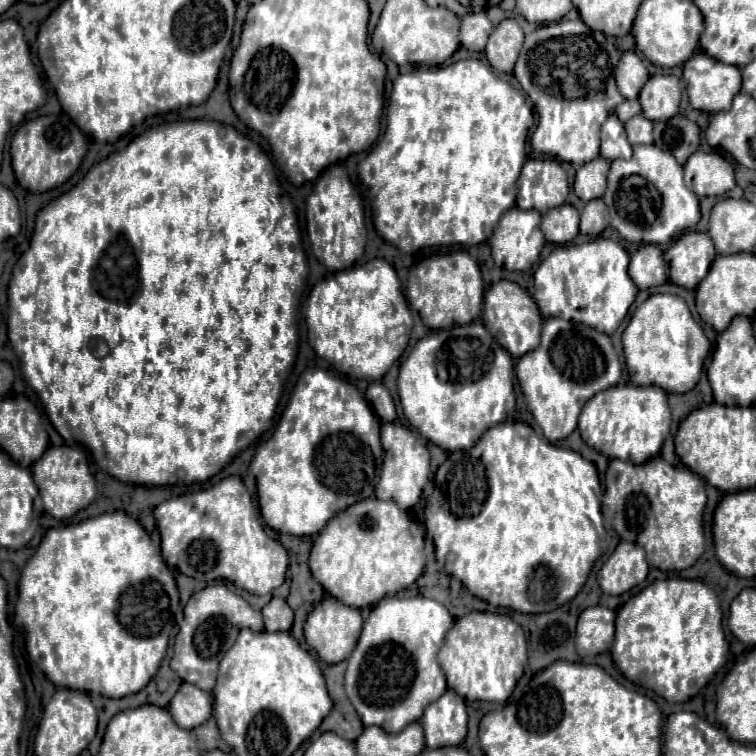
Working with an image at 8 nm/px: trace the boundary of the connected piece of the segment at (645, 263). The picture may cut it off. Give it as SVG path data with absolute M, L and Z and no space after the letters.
M655 244L641 246L631 256L629 276L637 284L639 290L661 286L667 280L667 266L665 266L661 248Z

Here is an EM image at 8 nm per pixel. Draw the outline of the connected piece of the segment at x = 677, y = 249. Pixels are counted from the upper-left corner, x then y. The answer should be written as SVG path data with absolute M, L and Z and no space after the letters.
M687 232L665 252L671 282L687 290L697 288L709 272L713 258L713 240L705 232Z

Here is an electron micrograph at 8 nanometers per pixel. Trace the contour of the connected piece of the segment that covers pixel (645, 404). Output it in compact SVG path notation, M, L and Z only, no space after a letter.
M613 386L595 394L579 416L581 438L605 454L607 458L619 458L631 464L643 464L649 458L655 458L669 436L671 412L667 406L667 392L659 386Z

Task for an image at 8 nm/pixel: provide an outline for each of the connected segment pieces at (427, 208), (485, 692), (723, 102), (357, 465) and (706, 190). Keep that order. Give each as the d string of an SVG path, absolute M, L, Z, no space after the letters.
M469 58L469 60L459 60L439 67L400 66L399 78L393 82L393 92L389 98L387 130L385 130L383 138L377 140L377 144L367 154L367 158L359 162L359 178L369 188L369 194L373 198L371 200L373 224L375 224L379 236L405 254L413 254L421 248L431 248L431 246L449 246L449 244L475 246L475 244L489 240L493 226L499 222L499 216L503 216L503 212L507 212L507 208L515 206L515 196L517 196L515 182L519 178L521 166L525 164L525 140L527 140L527 132L533 126L533 122L535 122L533 106L531 106L531 102L527 104L527 94L523 92L513 74L495 74L492 68L488 64L484 64L482 60Z
M471 612L455 622L447 632L445 644L439 652L439 664L447 676L447 686L467 702L507 702L517 680L523 676L527 664L525 634L509 616L491 612Z
M697 52L685 62L683 80L687 84L689 104L703 112L731 108L731 100L741 88L739 68L717 62L705 52Z
M321 368L305 370L295 384L273 436L261 446L261 452L257 450L243 476L246 488L259 503L267 526L283 534L315 536L339 510L371 498L377 484L375 454L383 454L379 428L381 420L371 412L371 406L353 384Z
M697 150L685 164L685 184L697 196L721 196L735 188L733 166L715 152Z

